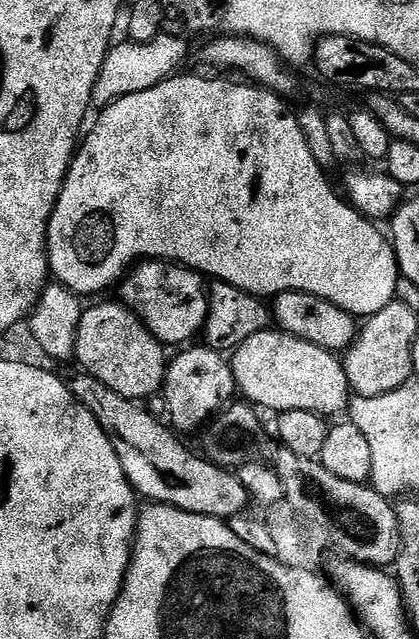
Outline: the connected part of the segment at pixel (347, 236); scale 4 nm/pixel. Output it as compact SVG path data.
M175 74L169 80L160 82L160 86L152 86L152 90L140 90L140 94L128 94L119 100L113 100L106 108L101 109L97 113L98 117L93 120L89 125L90 133L81 137L80 143L74 154L74 161L70 163L68 174L64 178L64 186L58 195L58 201L55 202L53 210L50 212L50 218L46 222L46 257L50 263L51 277L57 283L62 284L69 290L69 292L77 294L79 297L87 298L93 292L102 292L105 288L110 288L119 283L122 277L134 267L135 264L144 260L164 260L171 264L180 264L184 268L193 268L195 272L202 273L203 277L213 278L214 280L223 280L232 286L236 286L240 290L250 292L259 298L273 298L280 295L281 292L307 292L313 296L324 298L328 302L332 302L340 310L350 312L356 318L367 318L377 314L378 311L384 310L389 303L396 300L396 293L398 291L398 282L400 273L398 271L398 259L394 257L393 243L384 235L377 223L366 217L360 215L349 202L347 202L341 195L338 196L330 189L330 184L326 181L327 173L316 162L316 158L312 158L312 150L308 150L308 142L304 138L304 134L298 125L298 117L292 111L286 109L286 104L281 95L277 92L271 92L269 88L261 87L253 82L239 82L234 80L213 80L210 76L182 76L183 74Z

